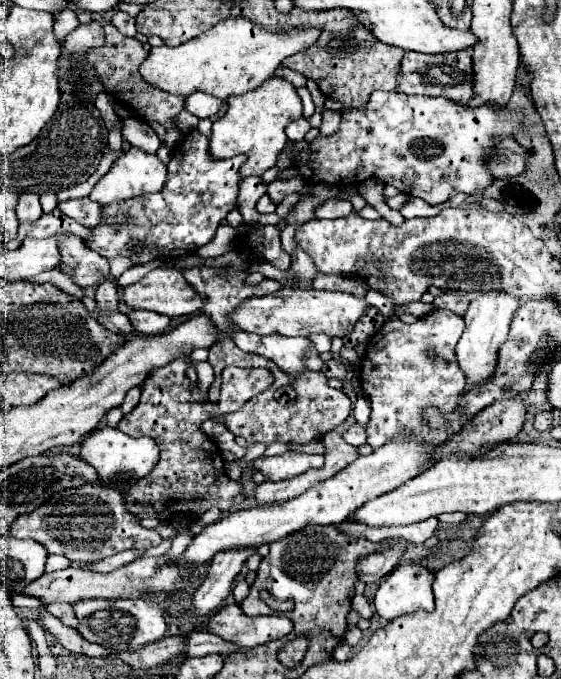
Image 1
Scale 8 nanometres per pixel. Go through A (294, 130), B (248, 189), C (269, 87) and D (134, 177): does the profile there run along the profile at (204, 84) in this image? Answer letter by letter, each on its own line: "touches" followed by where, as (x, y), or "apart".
A: apart
B: apart
C: touches (248, 91)
D: apart

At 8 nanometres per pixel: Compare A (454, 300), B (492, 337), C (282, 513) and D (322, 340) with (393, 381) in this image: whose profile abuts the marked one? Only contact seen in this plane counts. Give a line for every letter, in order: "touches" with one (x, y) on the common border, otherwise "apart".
A: touches (450, 310)
B: touches (455, 354)
C: touches (407, 436)
D: apart

